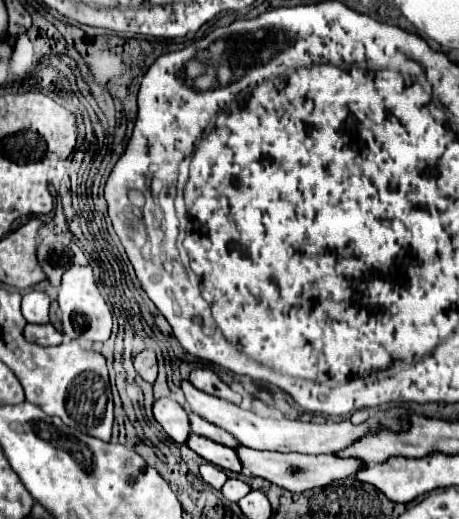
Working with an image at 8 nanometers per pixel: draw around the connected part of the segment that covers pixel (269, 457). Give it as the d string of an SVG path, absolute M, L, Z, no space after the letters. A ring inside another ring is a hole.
M242 447L236 453L244 465L246 475L256 475L256 477L268 479L270 483L280 485L280 487L294 491L294 493L302 493L306 489L330 485L334 479L352 477L358 469L364 467L364 465L358 465L358 461L346 461L346 459L340 459L334 455L300 455L300 453L280 453L280 451L256 451L256 449L248 449L248 447Z

